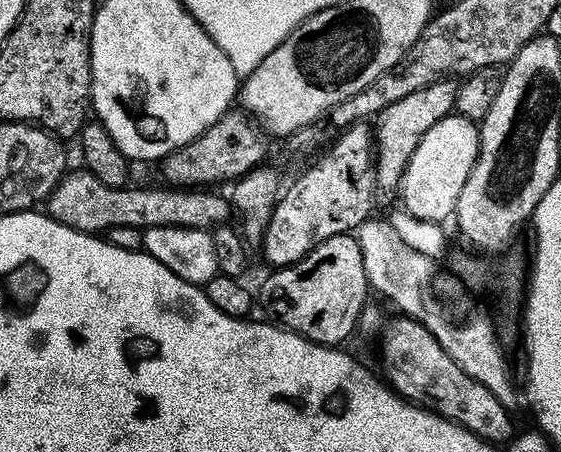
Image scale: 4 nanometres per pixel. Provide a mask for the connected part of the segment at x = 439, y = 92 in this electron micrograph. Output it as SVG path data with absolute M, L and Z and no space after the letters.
M440 79L428 87L418 89L418 93L410 93L402 97L402 101L394 101L394 105L386 105L378 116L374 127L374 154L376 156L376 189L381 196L395 196L400 190L400 182L404 176L406 165L418 149L418 141L426 137L426 129L442 117L453 114L456 105L457 84L452 79Z

